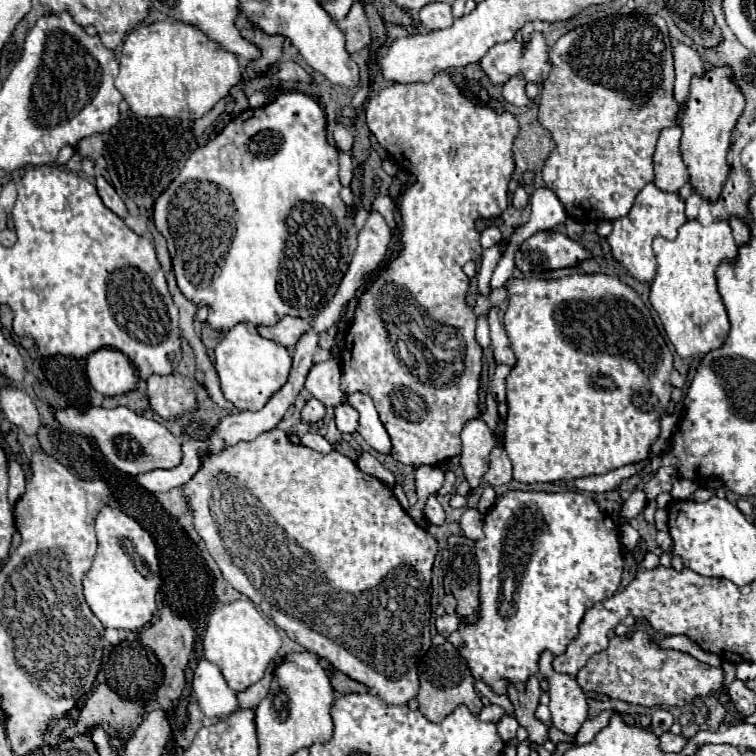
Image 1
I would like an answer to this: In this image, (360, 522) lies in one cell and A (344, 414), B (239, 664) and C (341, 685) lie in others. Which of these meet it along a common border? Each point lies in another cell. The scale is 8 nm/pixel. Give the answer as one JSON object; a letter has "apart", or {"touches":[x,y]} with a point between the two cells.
{"A":"apart","B":{"touches":[262,611]},"C":{"touches":[353,679]}}

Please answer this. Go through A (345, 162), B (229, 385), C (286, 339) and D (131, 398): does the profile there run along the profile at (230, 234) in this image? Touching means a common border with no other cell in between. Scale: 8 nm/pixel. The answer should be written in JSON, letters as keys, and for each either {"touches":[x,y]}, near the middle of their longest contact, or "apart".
{"A":{"touches":[338,170]},"B":{"touches":[240,323]},"C":{"touches":[282,317]},"D":"apart"}

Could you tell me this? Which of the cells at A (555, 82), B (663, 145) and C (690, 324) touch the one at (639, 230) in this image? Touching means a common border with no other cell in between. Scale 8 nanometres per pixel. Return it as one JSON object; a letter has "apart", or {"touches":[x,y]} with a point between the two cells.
{"A":{"touches":[633,202]},"B":{"touches":[663,190]},"C":{"touches":[654,251]}}

